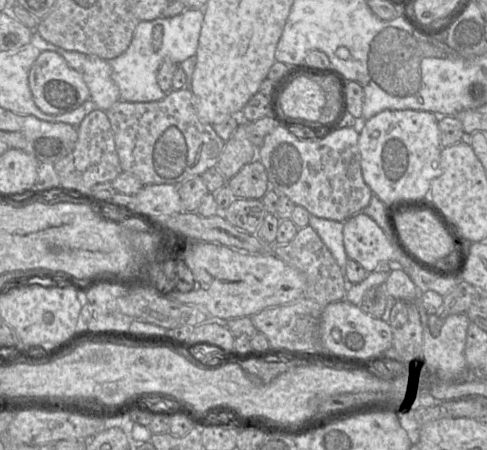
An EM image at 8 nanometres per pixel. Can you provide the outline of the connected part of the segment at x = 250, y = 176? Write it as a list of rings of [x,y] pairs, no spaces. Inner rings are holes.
[[[258,160],[245,164],[239,172],[227,181],[236,198],[259,199],[264,196],[269,187],[266,170]]]

